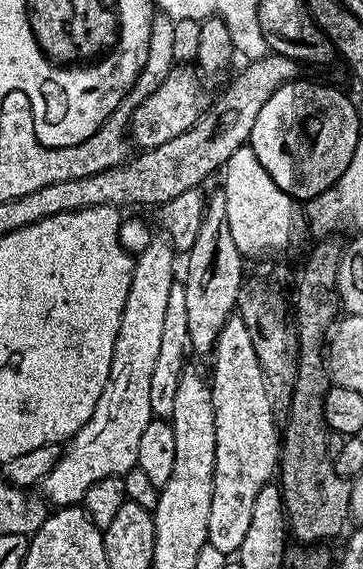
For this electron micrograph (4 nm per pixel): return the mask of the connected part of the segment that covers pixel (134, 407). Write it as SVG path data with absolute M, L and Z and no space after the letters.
M155 237L144 248L142 254L134 258L132 284L128 288L128 300L124 304L124 312L120 316L120 332L116 336L116 348L112 352L112 364L108 372L108 380L104 384L104 392L100 392L100 400L96 400L96 408L92 408L92 416L65 443L58 463L48 472L48 476L40 483L41 493L51 507L77 506L82 497L96 484L96 480L105 478L121 478L138 464L140 452L140 436L144 428L148 428L152 417L148 391L152 388L152 371L156 369L156 355L160 353L160 339L164 329L164 315L168 308L168 295L176 285L174 278L174 257L176 251L165 237Z

